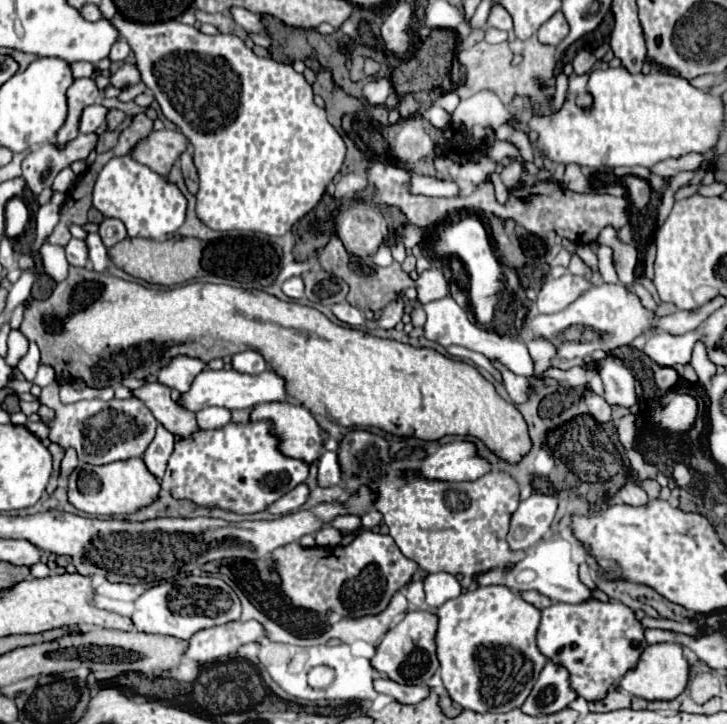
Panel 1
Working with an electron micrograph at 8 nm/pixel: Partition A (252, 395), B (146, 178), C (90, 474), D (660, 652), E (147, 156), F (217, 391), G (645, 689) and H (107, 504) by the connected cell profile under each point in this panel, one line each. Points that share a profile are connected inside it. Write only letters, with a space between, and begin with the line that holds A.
A F
B
C H
D G
E

